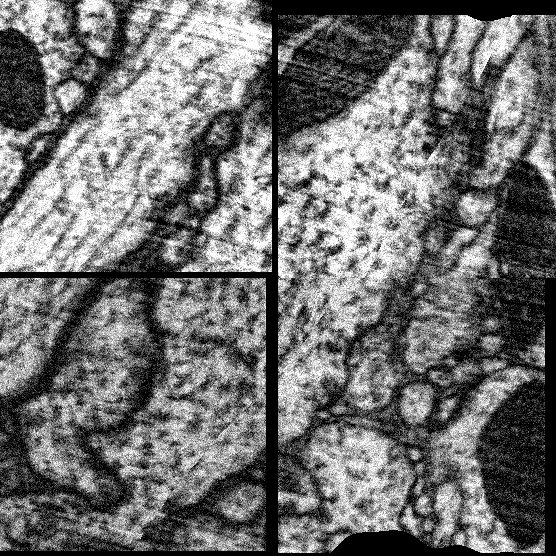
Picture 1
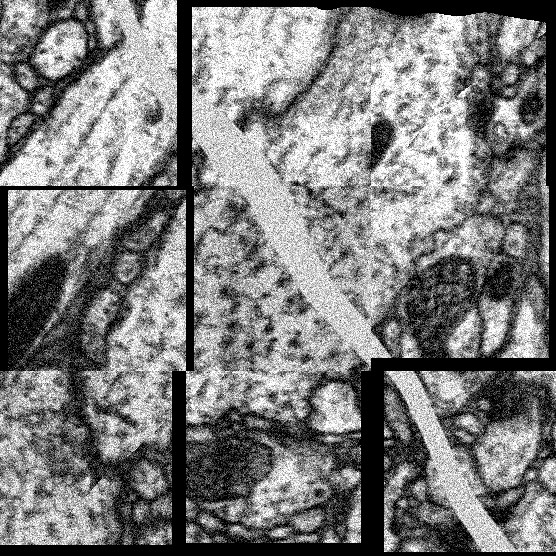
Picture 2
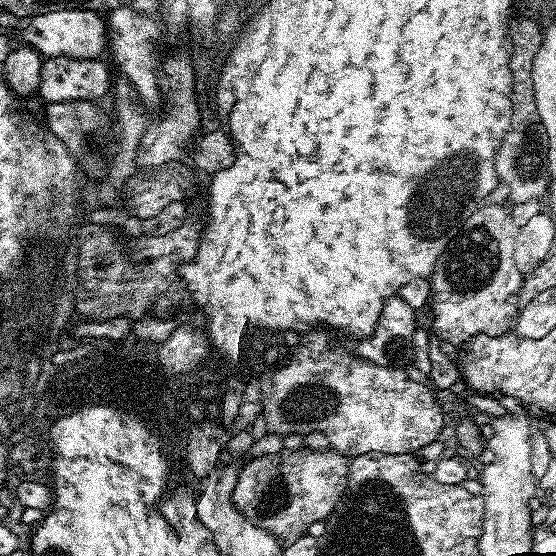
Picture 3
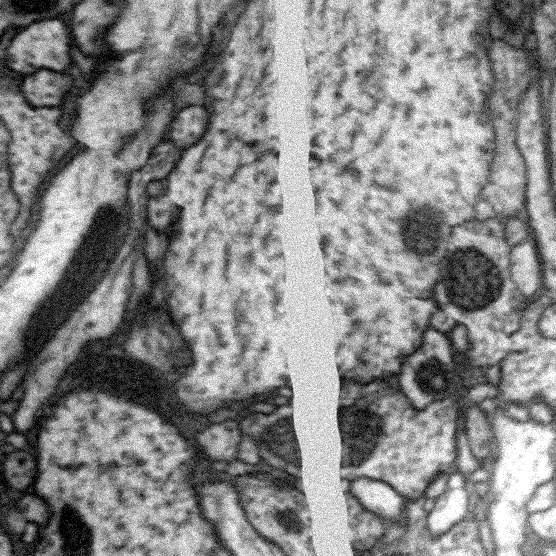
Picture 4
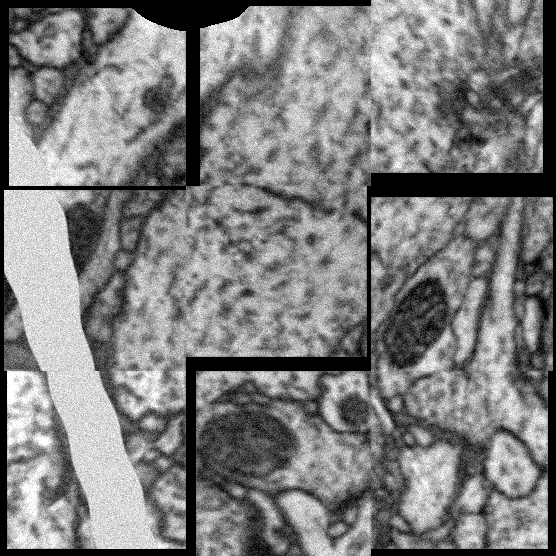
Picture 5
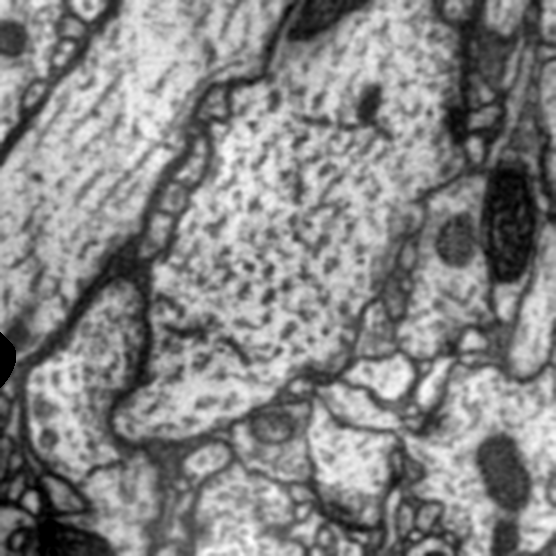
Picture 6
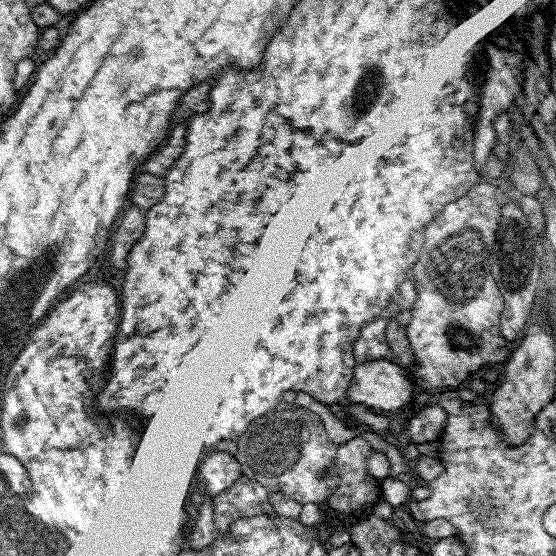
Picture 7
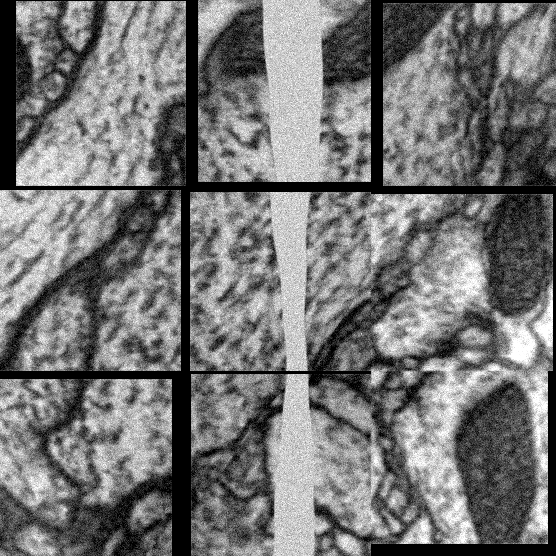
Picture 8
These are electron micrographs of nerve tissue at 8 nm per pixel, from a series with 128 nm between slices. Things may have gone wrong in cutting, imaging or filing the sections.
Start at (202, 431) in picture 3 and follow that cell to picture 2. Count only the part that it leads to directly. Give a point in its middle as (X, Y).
(149, 480)

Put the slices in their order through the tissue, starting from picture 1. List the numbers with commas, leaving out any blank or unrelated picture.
1, 8, 6, 7, 2, 5, 4, 3

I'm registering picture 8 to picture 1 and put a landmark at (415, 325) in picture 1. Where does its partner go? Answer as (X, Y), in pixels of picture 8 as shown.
(386, 315)

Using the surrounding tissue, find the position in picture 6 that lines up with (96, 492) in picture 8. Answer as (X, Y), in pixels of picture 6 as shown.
(147, 459)

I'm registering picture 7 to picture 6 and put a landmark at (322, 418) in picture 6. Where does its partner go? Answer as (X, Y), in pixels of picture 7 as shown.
(318, 436)

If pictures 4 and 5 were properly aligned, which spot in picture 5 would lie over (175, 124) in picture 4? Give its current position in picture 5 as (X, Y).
(162, 155)

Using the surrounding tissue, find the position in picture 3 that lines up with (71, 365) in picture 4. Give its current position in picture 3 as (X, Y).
(85, 368)

